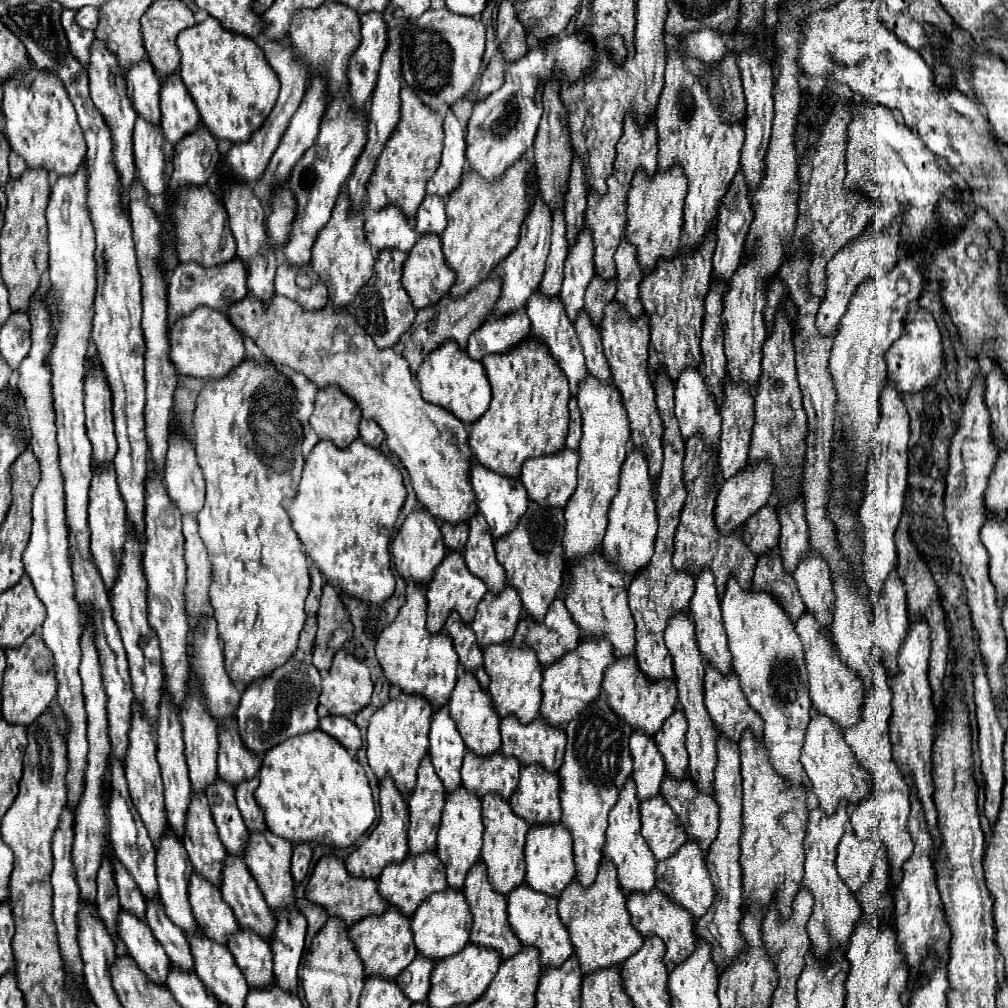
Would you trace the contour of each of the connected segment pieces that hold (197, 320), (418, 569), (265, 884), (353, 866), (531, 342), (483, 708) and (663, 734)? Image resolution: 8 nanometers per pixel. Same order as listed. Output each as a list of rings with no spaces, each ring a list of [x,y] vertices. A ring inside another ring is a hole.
[[[196,307],[190,315],[178,317],[170,329],[170,357],[176,365],[176,371],[180,375],[190,375],[190,377],[202,377],[202,379],[220,379],[228,375],[238,363],[244,359],[244,337],[236,327],[232,327],[230,319],[212,309],[212,307]]]
[[[422,507],[412,511],[392,541],[392,561],[396,571],[404,577],[406,583],[412,581],[416,585],[428,585],[444,555],[446,551],[444,551],[444,543],[440,543],[438,521],[428,511],[422,511]]]
[[[270,831],[248,835],[248,843],[244,847],[244,861],[246,861],[252,877],[256,879],[268,907],[272,907],[272,909],[286,907],[286,905],[294,907],[294,883],[292,883],[292,875],[288,871],[290,859],[292,859],[292,845],[286,839],[280,839],[280,837],[272,835]]]
[[[380,783],[380,821],[376,829],[370,833],[368,841],[364,841],[352,855],[346,859],[346,871],[352,877],[370,877],[376,879],[380,871],[390,863],[400,863],[408,853],[408,809],[406,799],[400,799],[400,791],[392,787],[392,783]]]
[[[528,339],[528,343],[516,347],[512,355],[490,355],[482,365],[492,387],[492,403],[488,411],[472,423],[468,443],[480,465],[498,475],[518,479],[526,459],[564,449],[568,435],[568,383],[564,383],[560,367],[552,363],[552,355],[548,355],[544,347],[538,347],[536,339]]]
[[[472,675],[458,677],[458,683],[448,701],[448,713],[450,713],[452,721],[456,723],[456,729],[462,737],[466,749],[470,749],[472,753],[476,753],[480,757],[500,751],[500,719],[492,707],[492,701],[488,699],[488,693],[484,693],[480,689],[478,681],[472,679]]]
[[[676,707],[674,715],[670,715],[664,721],[664,727],[654,735],[656,747],[664,759],[666,775],[670,775],[672,779],[678,779],[678,781],[684,779],[686,767],[688,767],[688,753],[684,747],[684,731],[686,731],[684,713],[680,711],[680,707]]]

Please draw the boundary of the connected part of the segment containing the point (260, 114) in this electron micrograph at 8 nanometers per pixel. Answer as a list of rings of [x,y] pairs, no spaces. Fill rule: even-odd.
[[[208,17],[178,35],[178,49],[182,55],[180,75],[188,87],[202,123],[214,139],[244,143],[264,123],[278,99],[278,79],[268,67],[262,49],[254,39],[228,33],[220,21]]]

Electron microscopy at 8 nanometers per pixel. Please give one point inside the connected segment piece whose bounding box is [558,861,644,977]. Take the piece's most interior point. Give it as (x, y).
(597, 919)

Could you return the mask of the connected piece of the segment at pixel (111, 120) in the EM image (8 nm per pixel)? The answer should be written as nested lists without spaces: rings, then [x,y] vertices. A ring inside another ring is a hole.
[[[94,39],[90,45],[90,63],[88,63],[88,79],[90,79],[90,97],[96,105],[96,109],[102,113],[104,121],[108,123],[112,131],[112,145],[114,145],[114,163],[120,173],[120,181],[124,187],[124,193],[128,193],[136,169],[134,169],[134,159],[132,159],[132,131],[134,131],[134,121],[136,121],[136,111],[132,107],[132,101],[128,99],[126,93],[126,81],[124,81],[124,69],[118,65],[118,59],[112,51],[106,49],[106,45],[100,39]]]

